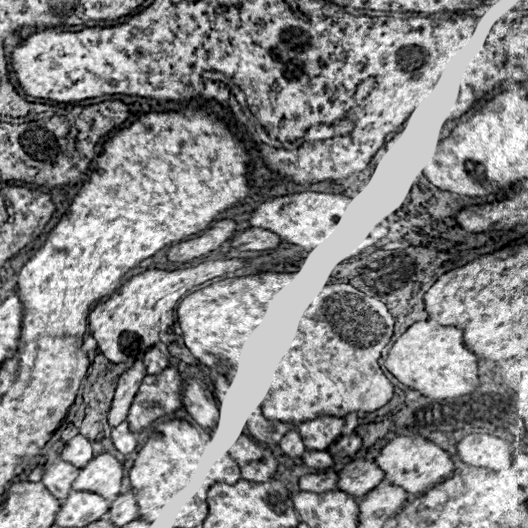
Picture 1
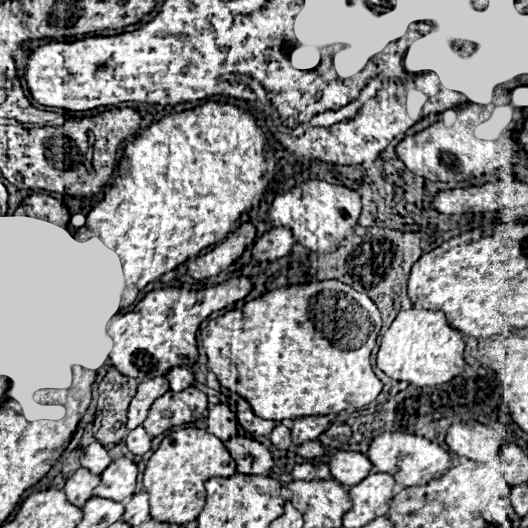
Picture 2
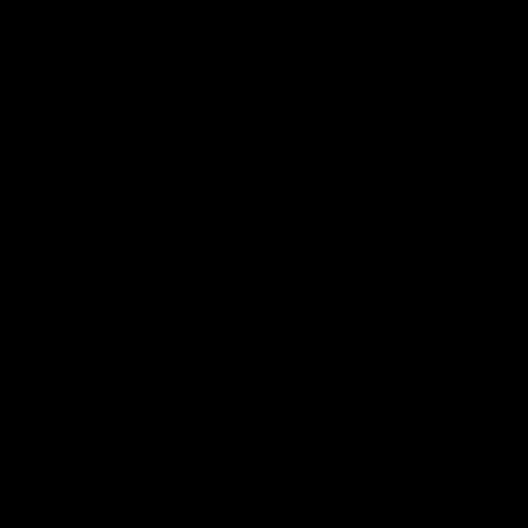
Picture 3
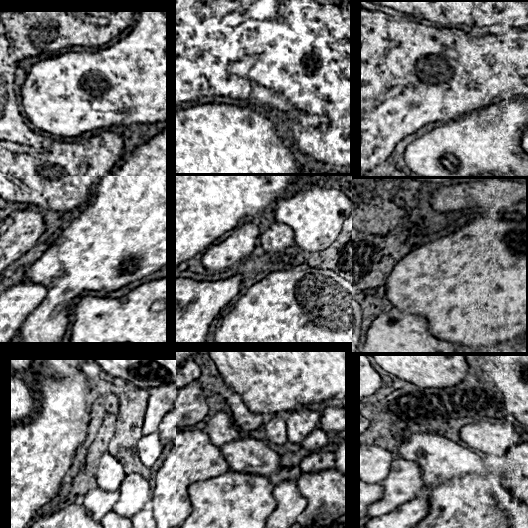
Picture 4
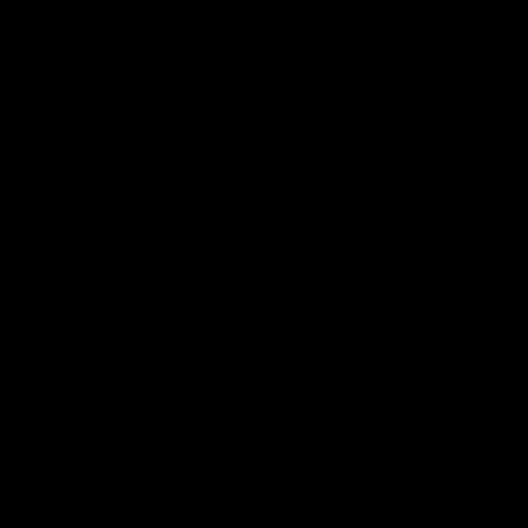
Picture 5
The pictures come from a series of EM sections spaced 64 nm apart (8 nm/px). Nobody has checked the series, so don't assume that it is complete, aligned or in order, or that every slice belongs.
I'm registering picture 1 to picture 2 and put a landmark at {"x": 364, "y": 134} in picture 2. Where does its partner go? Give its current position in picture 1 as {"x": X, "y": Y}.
{"x": 357, "y": 141}

